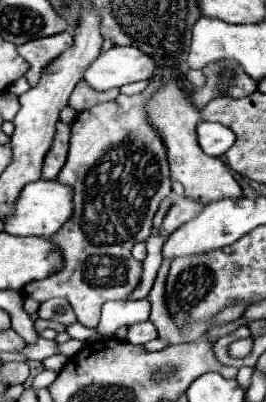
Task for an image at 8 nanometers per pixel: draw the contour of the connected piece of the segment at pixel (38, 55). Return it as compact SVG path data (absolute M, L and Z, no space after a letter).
M68 31L52 35L52 37L44 37L44 39L34 39L34 41L20 45L18 53L30 63L30 69L24 75L28 83L36 85L42 67L48 65L54 57L58 57L58 53L66 51L70 45L72 45L72 35Z

